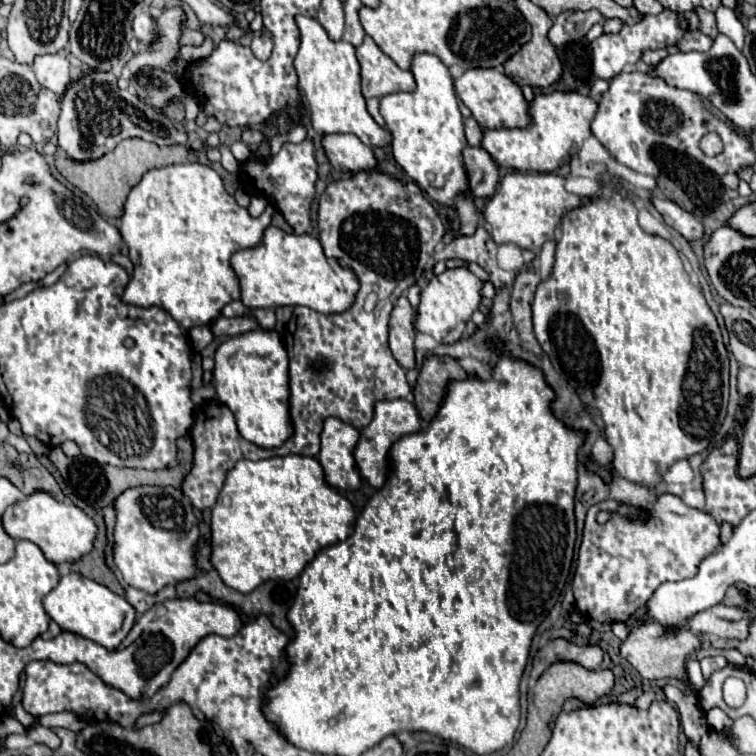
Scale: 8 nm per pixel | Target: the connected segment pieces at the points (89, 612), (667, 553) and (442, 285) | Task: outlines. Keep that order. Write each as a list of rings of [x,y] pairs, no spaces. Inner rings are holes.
[[[76,572],[60,578],[58,586],[44,598],[44,608],[62,630],[94,640],[104,648],[118,648],[136,622],[136,610],[126,602],[124,596],[118,596],[106,586]]]
[[[604,500],[594,504],[588,510],[586,526],[582,534],[582,546],[578,552],[578,566],[576,576],[572,580],[572,592],[576,598],[576,610],[596,622],[626,622],[640,606],[644,606],[654,590],[668,580],[684,580],[692,578],[698,572],[698,564],[704,556],[712,554],[720,544],[720,526],[716,520],[700,510],[690,510],[688,516],[680,516],[676,512],[664,510],[658,506],[658,502],[650,508],[650,516],[644,522],[630,520],[626,516],[620,516],[618,500]],[[598,510],[610,510],[614,516],[606,524],[596,522]]]
[[[448,268],[442,274],[432,276],[420,296],[418,312],[414,318],[416,330],[432,336],[440,344],[456,342],[480,304],[480,286],[480,280],[468,268]]]

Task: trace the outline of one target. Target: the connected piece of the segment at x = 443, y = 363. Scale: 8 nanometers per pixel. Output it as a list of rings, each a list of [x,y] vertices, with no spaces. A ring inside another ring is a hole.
[[[438,356],[424,358],[416,386],[412,390],[414,406],[420,414],[422,424],[428,424],[434,418],[434,414],[442,402],[446,384],[450,380],[462,380],[466,376],[468,374],[464,372],[464,368],[460,368],[460,364],[454,358],[446,358],[446,360],[438,358]]]

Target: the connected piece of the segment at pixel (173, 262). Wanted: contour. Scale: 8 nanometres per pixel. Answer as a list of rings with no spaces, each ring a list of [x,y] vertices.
[[[200,162],[148,170],[130,190],[120,218],[120,234],[130,250],[128,258],[134,264],[134,274],[122,294],[122,302],[144,308],[162,306],[186,330],[208,324],[220,314],[224,304],[240,300],[240,288],[230,266],[230,256],[242,248],[258,246],[274,212],[276,208],[268,204],[260,218],[252,218],[248,210],[238,206],[234,196],[226,192],[222,178],[210,166]]]

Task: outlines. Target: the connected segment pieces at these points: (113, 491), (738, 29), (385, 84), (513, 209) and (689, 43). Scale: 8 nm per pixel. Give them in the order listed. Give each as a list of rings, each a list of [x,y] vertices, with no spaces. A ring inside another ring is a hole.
[[[52,448],[50,450],[50,460],[54,462],[54,466],[60,470],[62,478],[68,482],[68,486],[72,486],[74,494],[78,498],[82,498],[88,506],[92,506],[98,514],[100,508],[110,506],[112,500],[124,492],[124,488],[132,488],[132,486],[140,486],[140,484],[152,484],[152,486],[176,486],[180,488],[182,478],[188,474],[188,468],[180,468],[180,466],[172,466],[172,468],[164,468],[164,470],[134,470],[134,468],[114,468],[114,466],[104,466],[100,468],[98,464],[90,462],[84,456],[76,456],[76,458],[68,458],[64,454],[60,454],[60,448]]]
[[[720,6],[718,12],[716,12],[716,22],[718,22],[718,30],[720,30],[724,36],[732,38],[738,48],[744,46],[744,32],[746,32],[746,30],[744,30],[742,22],[736,18],[734,10],[728,10],[728,8]]]
[[[366,36],[362,46],[356,48],[356,58],[360,62],[362,94],[366,98],[382,98],[394,92],[408,92],[416,86],[412,72],[398,68],[370,36]]]
[[[508,172],[492,198],[482,208],[484,220],[490,224],[490,236],[496,244],[514,242],[520,248],[538,252],[546,240],[554,240],[554,228],[560,216],[582,204],[582,198],[564,190],[564,178],[556,174],[520,174]]]
[[[696,30],[696,32],[686,32],[682,36],[682,40],[678,42],[678,48],[694,48],[698,52],[708,52],[712,48],[712,44],[714,44],[714,40],[710,36]]]

